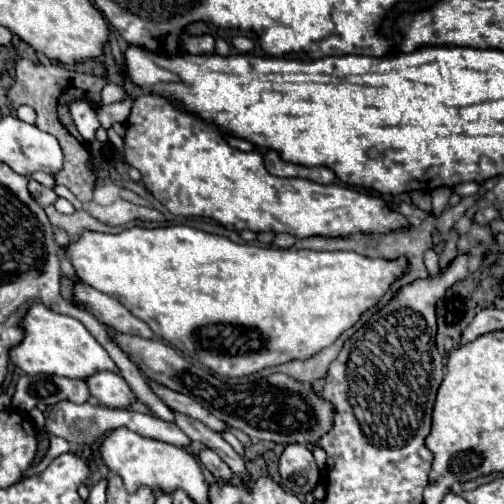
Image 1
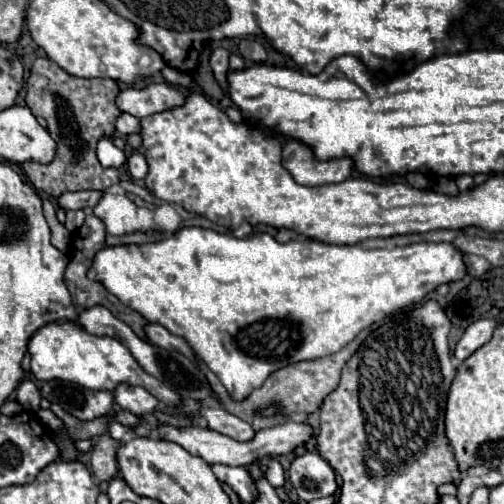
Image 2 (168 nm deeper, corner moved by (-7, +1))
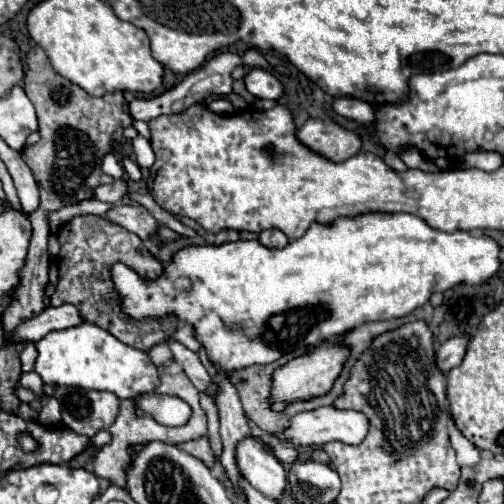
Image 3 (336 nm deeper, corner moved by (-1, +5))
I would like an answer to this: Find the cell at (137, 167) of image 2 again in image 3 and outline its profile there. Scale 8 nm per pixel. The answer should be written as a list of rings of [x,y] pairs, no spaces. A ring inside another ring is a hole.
[[[137,136],[131,140],[131,146],[133,146],[133,156],[135,156],[137,166],[139,168],[151,168],[155,162],[155,156],[153,156],[149,140],[143,136]]]

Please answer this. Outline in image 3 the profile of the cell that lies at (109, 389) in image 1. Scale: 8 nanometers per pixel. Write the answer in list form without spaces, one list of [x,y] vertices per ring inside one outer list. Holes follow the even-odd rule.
[[[151,392],[151,394],[141,394],[133,398],[133,402],[137,408],[151,414],[159,424],[165,424],[165,426],[181,426],[191,416],[191,408],[181,398],[175,398],[175,396],[161,396]]]

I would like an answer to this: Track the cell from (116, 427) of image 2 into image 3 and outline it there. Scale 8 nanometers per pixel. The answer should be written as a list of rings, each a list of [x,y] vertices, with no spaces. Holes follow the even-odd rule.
[[[85,322],[77,328],[49,332],[35,342],[35,348],[35,372],[47,386],[61,384],[85,390],[107,390],[113,392],[119,400],[135,398],[143,392],[153,392],[159,386],[157,366],[151,362],[147,352],[119,342],[107,330],[91,322]]]

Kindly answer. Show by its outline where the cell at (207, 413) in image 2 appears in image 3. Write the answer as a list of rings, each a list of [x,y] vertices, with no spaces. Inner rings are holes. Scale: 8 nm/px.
[[[251,434],[239,440],[235,446],[235,460],[239,472],[271,500],[279,500],[285,494],[287,472],[281,462]]]

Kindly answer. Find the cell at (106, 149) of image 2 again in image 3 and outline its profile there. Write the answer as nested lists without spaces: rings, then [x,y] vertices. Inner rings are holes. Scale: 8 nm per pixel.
[[[107,152],[105,154],[105,158],[103,158],[103,172],[109,174],[109,176],[113,176],[113,178],[121,178],[125,174],[123,166],[119,164],[119,160],[115,158],[113,152]]]

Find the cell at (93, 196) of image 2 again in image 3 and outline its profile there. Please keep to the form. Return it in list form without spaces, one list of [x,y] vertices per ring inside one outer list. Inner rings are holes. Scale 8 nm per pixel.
[[[115,180],[113,184],[105,184],[105,186],[97,186],[93,190],[93,198],[101,200],[101,202],[109,202],[109,204],[117,204],[123,194],[127,192],[127,184],[123,180]]]

